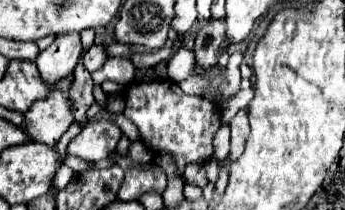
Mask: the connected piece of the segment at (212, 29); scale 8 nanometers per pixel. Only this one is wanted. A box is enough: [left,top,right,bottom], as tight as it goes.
[195,19,225,69]

